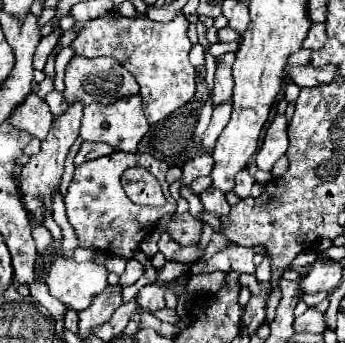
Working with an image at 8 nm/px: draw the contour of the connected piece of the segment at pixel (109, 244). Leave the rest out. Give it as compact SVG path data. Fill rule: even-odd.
M118 151L114 155L106 155L102 159L86 161L80 167L76 167L74 177L68 185L68 191L64 195L64 203L66 203L66 217L78 237L78 247L104 251L114 257L124 257L126 261L132 259L140 241L150 231L156 229L158 221L164 215L172 215L176 211L176 201L168 193L166 171L168 171L168 163L158 161L156 157L152 157L148 153L122 153L122 151ZM128 167L146 167L148 171L152 171L152 175L162 183L162 191L166 197L164 207L134 205L126 197L126 193L122 191L122 185L120 185L120 175Z

